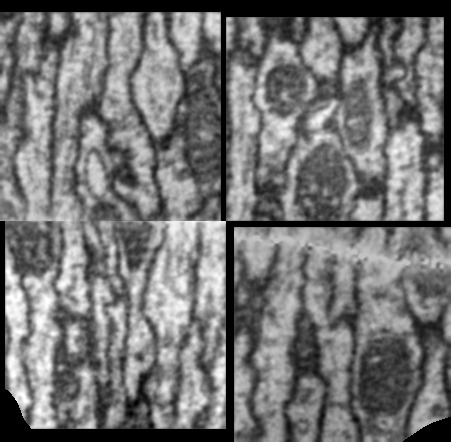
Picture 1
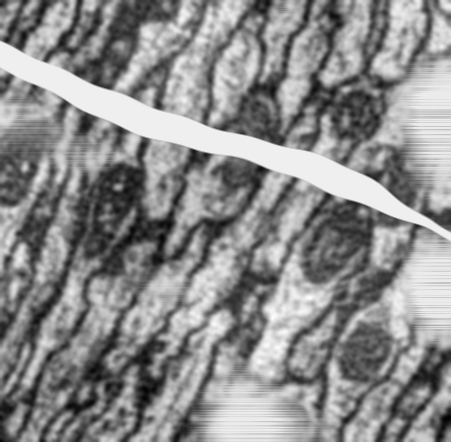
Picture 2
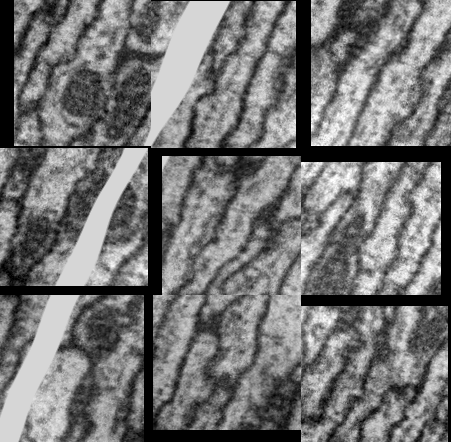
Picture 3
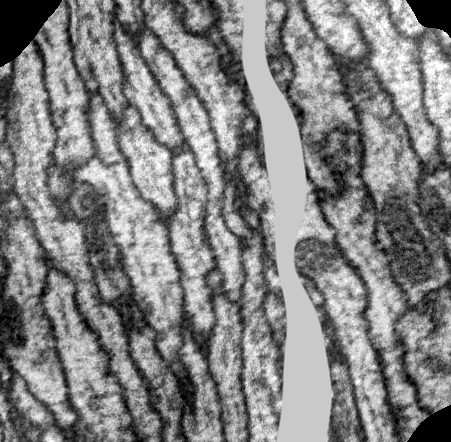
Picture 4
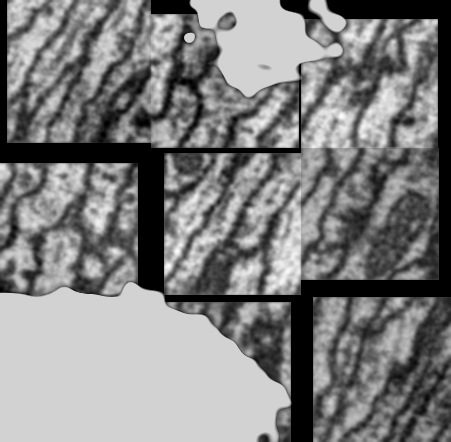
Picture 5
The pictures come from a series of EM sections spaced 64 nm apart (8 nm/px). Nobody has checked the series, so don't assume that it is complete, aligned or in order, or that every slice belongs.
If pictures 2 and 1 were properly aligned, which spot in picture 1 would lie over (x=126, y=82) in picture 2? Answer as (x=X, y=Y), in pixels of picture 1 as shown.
(x=67, y=156)

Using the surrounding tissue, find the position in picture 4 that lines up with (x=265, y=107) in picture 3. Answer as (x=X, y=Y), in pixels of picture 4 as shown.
(x=278, y=337)

